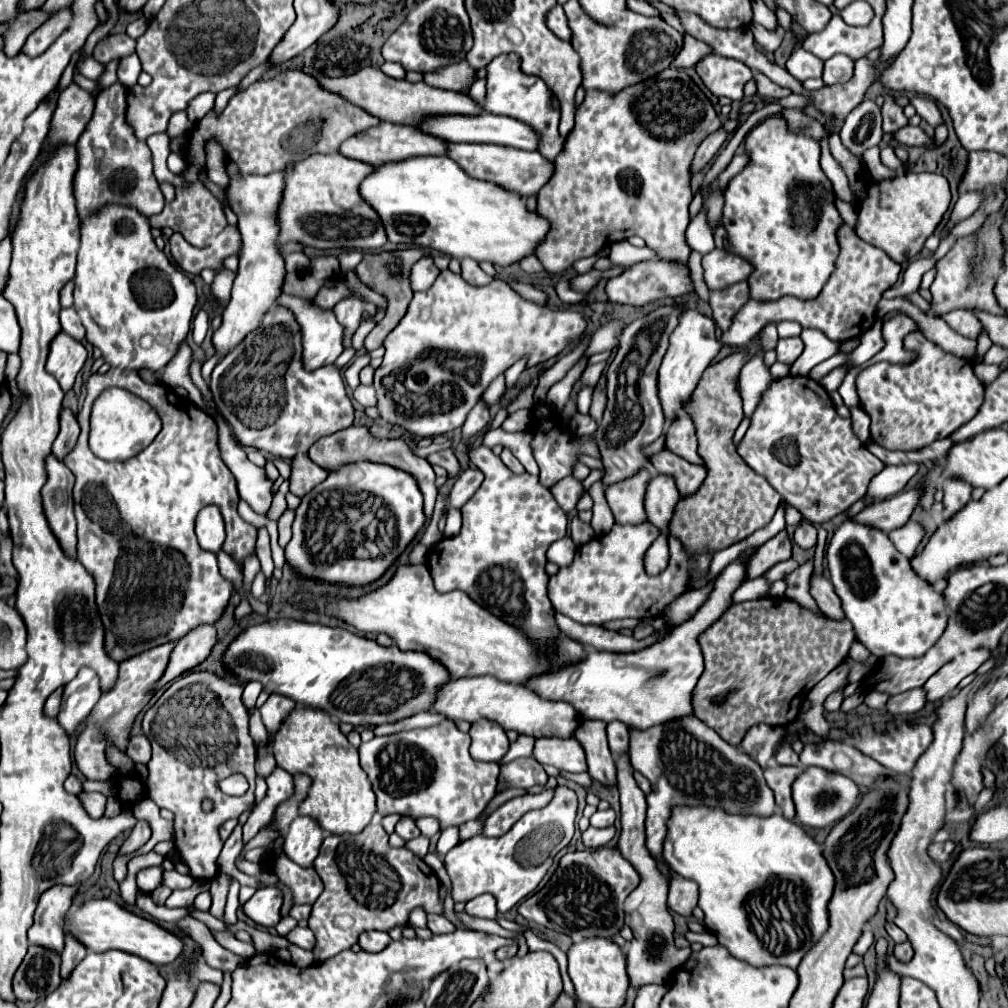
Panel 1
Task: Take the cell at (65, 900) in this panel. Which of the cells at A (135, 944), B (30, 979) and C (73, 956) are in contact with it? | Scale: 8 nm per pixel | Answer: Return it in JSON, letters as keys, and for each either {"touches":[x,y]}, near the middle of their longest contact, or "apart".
{"A":{"touches":[64,921]},"B":{"touches":[44,947]},"C":{"touches":[63,942]}}

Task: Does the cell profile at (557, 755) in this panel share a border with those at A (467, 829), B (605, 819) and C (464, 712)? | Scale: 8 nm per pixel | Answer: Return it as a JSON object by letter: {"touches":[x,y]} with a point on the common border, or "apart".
{"A":"apart","B":"apart","C":{"touches":[555,736]}}

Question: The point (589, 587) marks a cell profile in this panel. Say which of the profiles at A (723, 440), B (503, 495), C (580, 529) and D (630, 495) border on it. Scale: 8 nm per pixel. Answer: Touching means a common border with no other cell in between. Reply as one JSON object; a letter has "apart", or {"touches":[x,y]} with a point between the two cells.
{"A":{"touches":[679,540]},"B":{"touches":[548,596]},"C":{"touches":[587,541]},"D":{"touches":[631,523]}}

